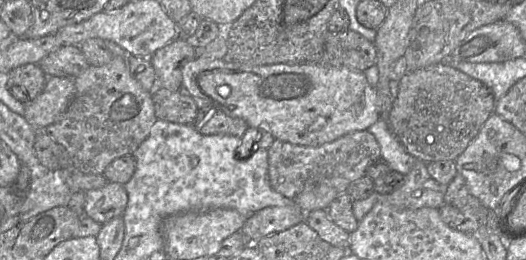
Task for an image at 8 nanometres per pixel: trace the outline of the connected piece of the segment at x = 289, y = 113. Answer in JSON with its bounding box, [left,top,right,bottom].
[182,57,381,147]

